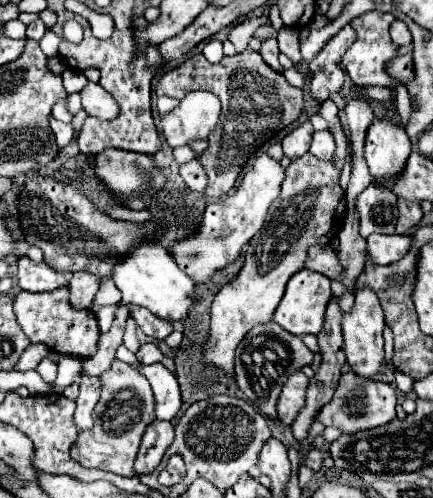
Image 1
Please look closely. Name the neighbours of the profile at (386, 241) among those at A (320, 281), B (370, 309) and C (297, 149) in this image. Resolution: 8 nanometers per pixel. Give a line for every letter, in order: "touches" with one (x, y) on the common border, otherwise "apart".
A: apart
B: apart
C: apart

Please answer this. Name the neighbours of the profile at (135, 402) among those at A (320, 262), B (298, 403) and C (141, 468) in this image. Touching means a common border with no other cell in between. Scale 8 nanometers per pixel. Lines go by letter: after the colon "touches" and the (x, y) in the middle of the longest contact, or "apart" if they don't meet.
A: apart
B: apart
C: touches (139, 446)

